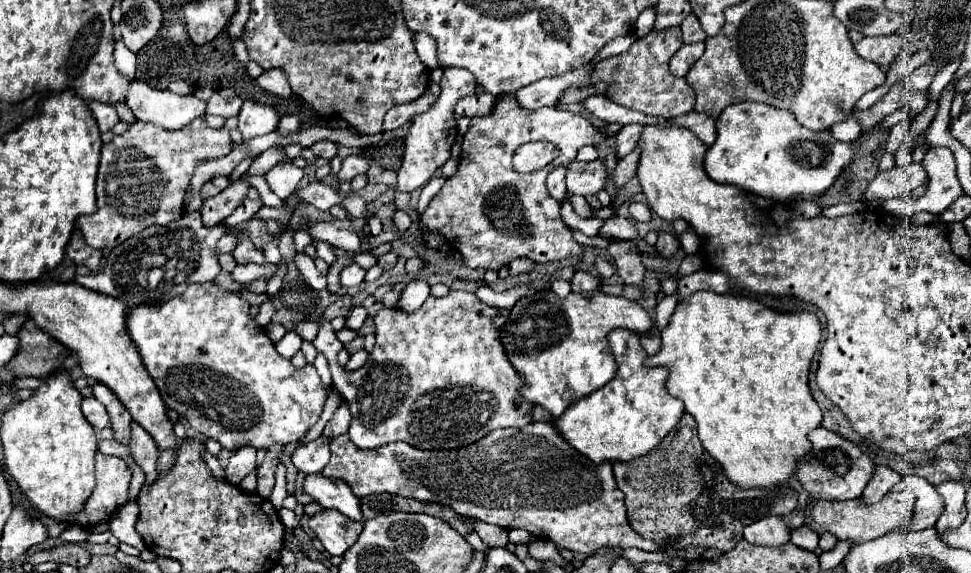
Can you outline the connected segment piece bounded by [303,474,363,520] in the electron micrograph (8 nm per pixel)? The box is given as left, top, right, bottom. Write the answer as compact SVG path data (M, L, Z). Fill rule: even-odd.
M321 474L305 476L303 488L325 509L335 509L353 520L363 520L359 498L341 480L329 480Z

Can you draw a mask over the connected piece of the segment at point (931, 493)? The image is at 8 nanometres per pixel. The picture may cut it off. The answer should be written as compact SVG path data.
M903 476L901 482L893 486L893 492L905 490L905 488L917 496L917 508L915 508L911 530L923 530L923 528L935 526L937 518L943 512L943 500L937 494L937 490L921 476Z

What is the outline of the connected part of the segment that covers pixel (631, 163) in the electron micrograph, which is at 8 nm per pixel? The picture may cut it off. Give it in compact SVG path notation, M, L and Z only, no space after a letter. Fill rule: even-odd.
M637 146L631 154L627 154L615 168L613 172L613 182L617 186L623 186L625 182L629 182L635 174L637 174L637 164L639 164L639 156L641 156L641 148Z

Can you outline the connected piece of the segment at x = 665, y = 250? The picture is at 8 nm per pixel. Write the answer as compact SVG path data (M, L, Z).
M661 232L655 248L657 248L657 252L659 252L665 260L669 260L669 258L673 258L673 254L679 250L679 242L677 242L677 238L675 238L673 234Z

